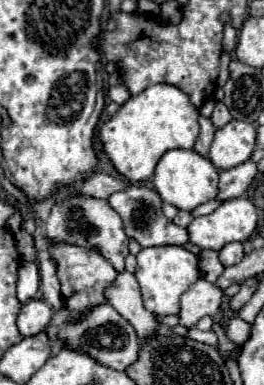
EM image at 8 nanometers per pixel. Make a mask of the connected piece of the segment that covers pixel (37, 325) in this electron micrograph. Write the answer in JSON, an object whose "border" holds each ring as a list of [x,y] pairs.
{"border":[[[31,299],[21,307],[21,313],[17,317],[17,325],[23,337],[37,335],[39,331],[45,331],[49,321],[53,317],[51,307],[41,299]]]}

